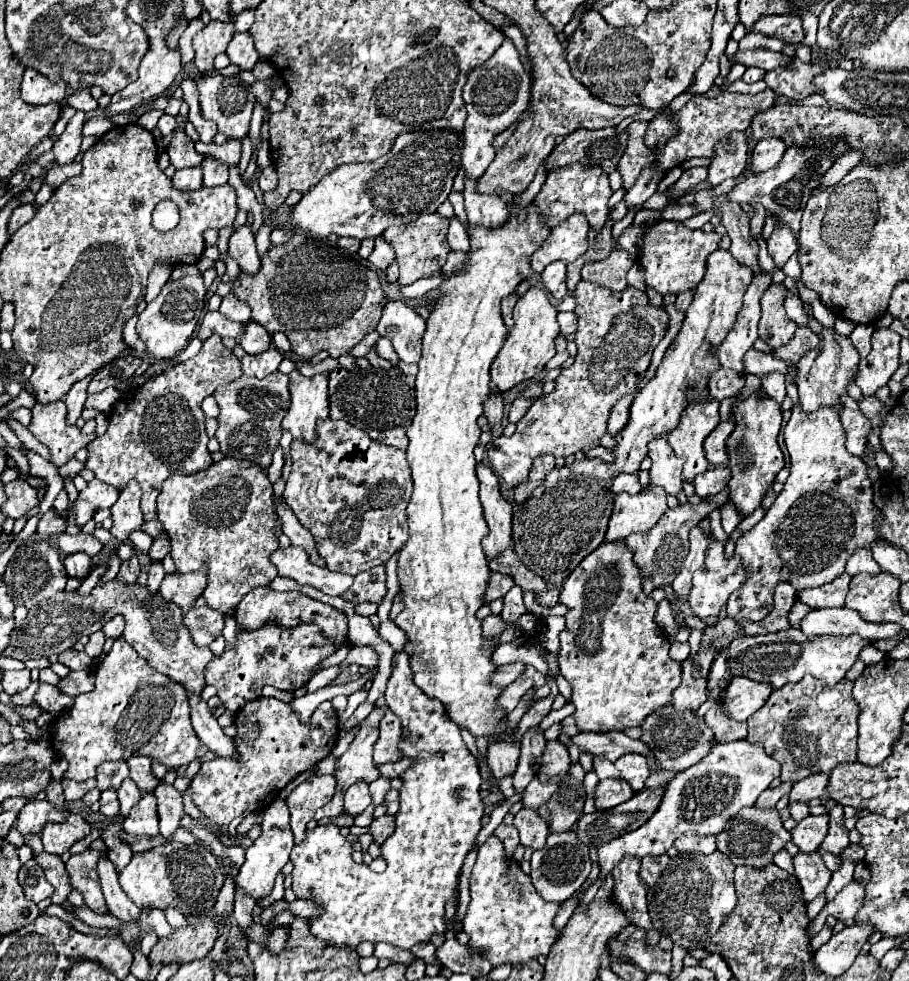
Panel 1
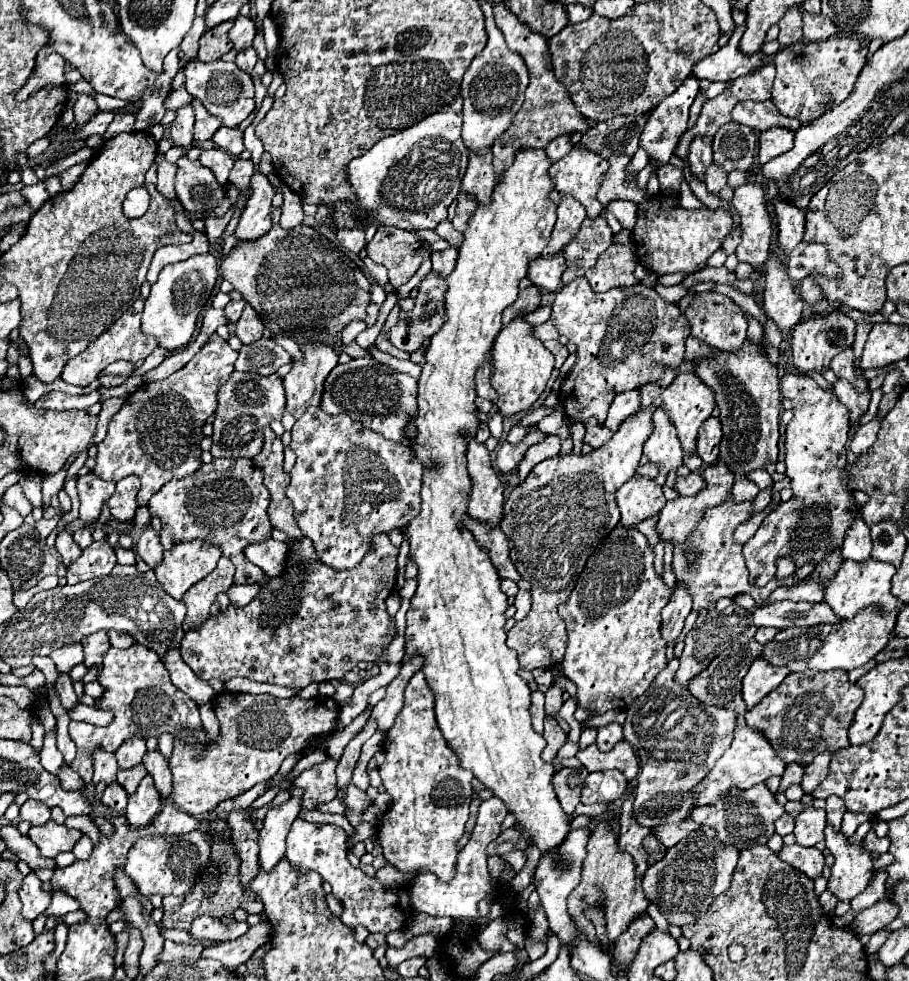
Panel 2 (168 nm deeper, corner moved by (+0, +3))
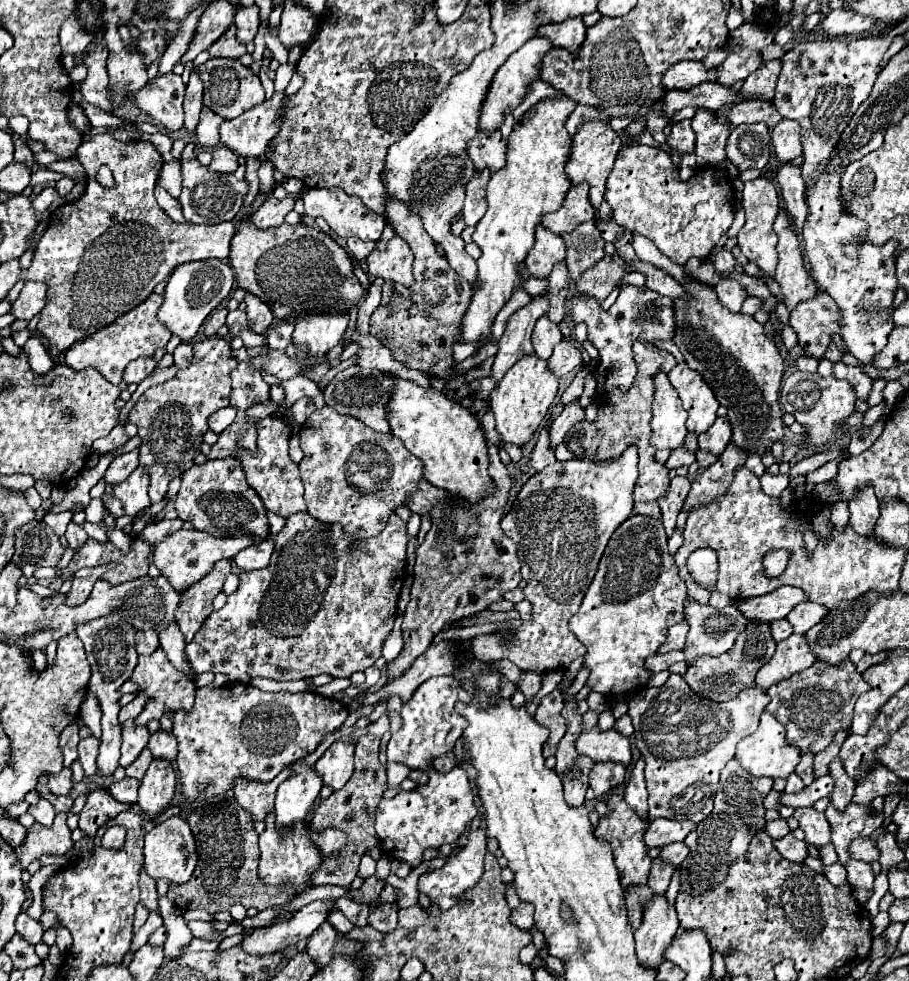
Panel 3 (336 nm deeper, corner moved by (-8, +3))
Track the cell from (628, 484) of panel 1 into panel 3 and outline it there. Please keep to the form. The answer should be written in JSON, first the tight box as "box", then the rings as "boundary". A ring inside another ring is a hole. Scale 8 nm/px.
{"box":[664,447,696,469],"boundary":[[[682,447],[682,449],[674,451],[664,465],[666,465],[666,469],[678,469],[678,467],[690,467],[694,461],[696,461],[696,457]]]}

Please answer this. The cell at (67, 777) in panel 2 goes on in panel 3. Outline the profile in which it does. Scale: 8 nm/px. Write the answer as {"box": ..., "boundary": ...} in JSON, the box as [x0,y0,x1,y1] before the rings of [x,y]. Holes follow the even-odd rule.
{"box":[48,767,74,795],"boundary":[[[64,767],[60,773],[50,775],[48,787],[50,787],[50,791],[52,791],[54,795],[70,795],[70,791],[72,791],[72,787],[74,787],[72,769],[70,769],[70,767]]]}

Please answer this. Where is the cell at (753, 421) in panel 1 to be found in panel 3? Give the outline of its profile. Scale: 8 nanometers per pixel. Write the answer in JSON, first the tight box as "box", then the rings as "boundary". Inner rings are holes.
{"box":[674,285,784,455],"boundary":[[[688,285],[692,301],[674,301],[676,335],[674,343],[686,363],[698,371],[712,387],[720,405],[728,407],[732,425],[732,441],[748,455],[764,455],[772,451],[776,441],[784,439],[782,409],[778,389],[784,375],[782,355],[772,339],[764,335],[764,327],[744,313],[732,313],[716,299],[716,291],[708,285]]]}

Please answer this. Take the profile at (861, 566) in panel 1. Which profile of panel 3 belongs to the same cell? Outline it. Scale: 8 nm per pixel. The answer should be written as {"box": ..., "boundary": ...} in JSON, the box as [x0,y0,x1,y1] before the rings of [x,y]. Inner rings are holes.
{"box":[848,487,880,537],"boundary":[[[866,487],[864,491],[860,491],[848,503],[848,507],[850,507],[852,529],[862,537],[870,537],[874,531],[874,523],[878,521],[878,515],[880,515],[880,503],[874,495],[874,489]]]}

